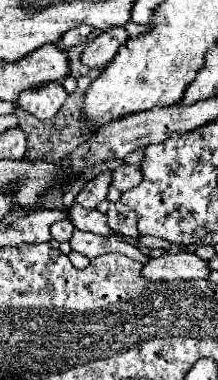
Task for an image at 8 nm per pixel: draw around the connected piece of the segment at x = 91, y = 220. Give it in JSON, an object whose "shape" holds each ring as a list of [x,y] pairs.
{"shape":[[[72,202],[68,208],[68,218],[78,230],[88,230],[94,234],[112,234],[112,230],[106,224],[106,214],[98,210],[82,208],[78,202]]]}

